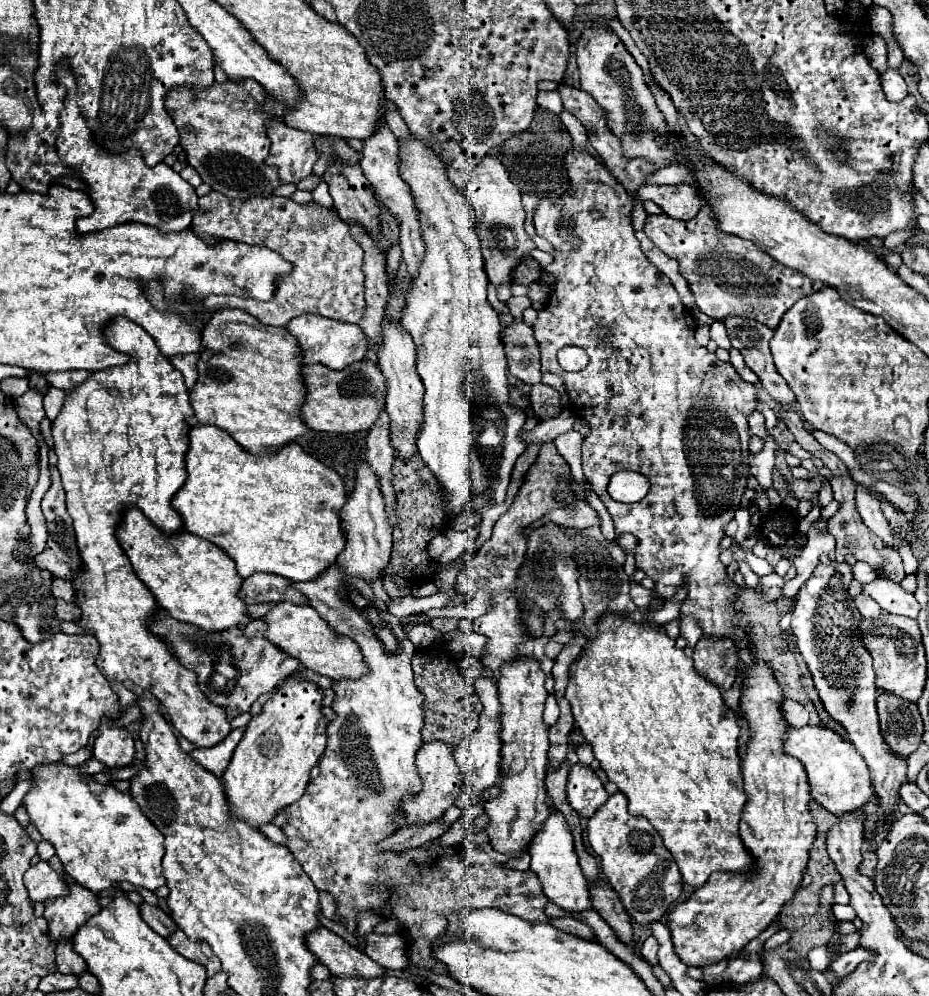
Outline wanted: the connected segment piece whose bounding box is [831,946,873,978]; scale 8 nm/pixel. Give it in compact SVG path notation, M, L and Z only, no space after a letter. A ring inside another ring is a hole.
M855 948L851 952L845 952L845 954L839 954L833 962L831 962L831 970L835 972L837 978L843 978L845 974L853 972L853 968L857 968L859 962L863 960L869 960L873 958L873 950L865 950L865 948Z

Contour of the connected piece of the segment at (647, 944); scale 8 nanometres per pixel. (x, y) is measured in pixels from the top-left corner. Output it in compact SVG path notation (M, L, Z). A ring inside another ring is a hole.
M651 934L649 938L645 938L645 942L641 946L641 954L645 956L645 960L649 960L649 964L657 964L657 950L659 950L659 942Z

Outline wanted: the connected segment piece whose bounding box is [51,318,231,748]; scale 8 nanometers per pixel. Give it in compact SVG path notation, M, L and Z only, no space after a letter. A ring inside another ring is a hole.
M117 318L113 324L109 324L105 336L115 350L125 352L135 360L129 360L119 368L95 372L85 384L69 390L59 416L51 422L57 468L67 492L67 512L73 518L81 556L81 570L77 572L77 578L71 578L75 594L81 596L81 600L75 600L77 608L81 610L77 626L93 632L93 636L99 640L101 650L97 656L97 668L105 672L113 684L113 690L121 696L121 710L135 706L137 696L149 690L167 708L171 724L191 744L195 744L195 748L211 748L231 732L231 720L227 718L225 708L209 702L209 698L201 692L197 674L181 666L181 662L177 662L177 658L171 654L171 646L159 634L149 630L161 606L153 598L151 590L137 578L125 550L117 540L117 528L123 518L121 512L125 512L129 506L137 506L165 534L185 530L179 512L171 506L171 500L187 480L185 454L189 450L189 424L185 418L193 414L189 392L181 372L175 370L173 364L159 352L153 338L147 332L141 332L141 326L129 324L127 318ZM127 680L133 682L131 690L123 686Z

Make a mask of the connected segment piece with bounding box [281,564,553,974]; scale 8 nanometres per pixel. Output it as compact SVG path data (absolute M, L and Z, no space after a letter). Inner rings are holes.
M333 564L331 568L327 568L319 578L315 578L315 580L311 580L311 582L293 582L293 586L309 598L309 604L319 612L319 616L321 616L323 620L329 622L329 626L331 626L333 630L337 630L339 634L345 634L345 636L353 638L353 640L359 644L359 648L361 648L361 652L363 652L363 656L365 656L365 660L367 660L367 664L369 664L369 674L365 674L363 678L359 678L359 680L337 680L337 682L333 684L333 690L335 690L335 694L337 694L337 698L335 698L335 702L333 702L333 710L337 712L337 720L329 722L329 728L327 728L329 734L331 734L331 738L329 738L329 744L327 744L327 748L325 748L325 754L323 754L323 758L321 758L321 762L319 762L321 774L319 774L315 780L309 782L309 786L307 786L305 794L301 796L301 800L297 800L297 802L293 802L289 808L285 808L287 822L281 826L283 834L287 836L287 848L291 850L291 854L301 862L303 870L309 874L309 878L315 882L315 886L317 886L319 890L323 890L323 892L327 892L327 894L333 896L333 900L335 900L335 904L337 904L337 918L339 918L339 924L341 924L349 934L355 934L355 930L357 930L357 912L361 912L361 910L373 912L373 914L381 916L383 920L395 918L397 922L403 923L403 929L406 930L403 932L406 932L407 940L410 940L407 943L407 953L411 964L413 964L415 968L419 968L419 970L431 970L431 972L435 972L435 974L449 974L447 966L445 966L443 962L435 960L433 948L435 948L435 942L447 934L447 926L449 926L447 914L451 914L451 912L457 912L457 910L463 910L463 908L499 908L499 910L503 910L503 912L509 912L509 914L519 916L519 918L523 918L523 920L527 920L527 922L533 922L533 924L551 924L553 920L545 914L545 906L547 906L549 900L547 900L545 894L543 894L543 886L541 886L537 874L533 874L533 870L525 870L525 872L523 872L523 870L505 868L503 864L497 864L495 860L491 860L491 858L487 856L487 852L485 852L481 846L473 846L473 844L447 846L447 844L441 844L441 842L433 840L429 848L419 846L419 848L409 848L409 850L405 850L405 852L385 852L385 850L379 850L377 844L379 844L381 840L385 840L385 838L389 838L389 836L395 834L395 822L393 822L393 820L395 820L395 816L399 816L403 796L405 796L405 794L419 794L419 788L421 788L421 776L417 774L417 768L415 768L415 754L417 754L417 750L419 750L421 744L423 744L421 728L423 728L423 724L425 724L425 716L423 716L423 700L425 700L425 698L423 698L423 694L417 690L415 680L413 680L413 670L411 670L411 660L413 660L413 656L415 656L415 646L413 646L413 642L407 638L407 634L405 634L405 630L403 630L399 618L395 618L395 616L389 612L387 604L375 600L375 594L373 594L373 590L371 590L371 586L369 586L365 580L361 580L361 578L343 578L343 574L339 574L339 570L337 570L335 564ZM381 628L387 628L389 632L393 632L393 636L395 636L395 640L397 640L395 652L385 652L385 644L383 644L383 640L379 638L379 630L381 630Z

